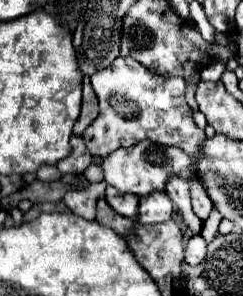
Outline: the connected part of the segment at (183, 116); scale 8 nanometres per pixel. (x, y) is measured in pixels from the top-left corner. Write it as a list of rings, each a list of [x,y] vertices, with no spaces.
[[[117,57],[109,67],[91,77],[91,85],[99,99],[99,117],[83,133],[91,155],[107,157],[111,151],[131,147],[143,139],[175,145],[193,155],[197,153],[199,143],[205,141],[203,129],[199,129],[191,119],[183,77],[159,75],[131,57]]]

